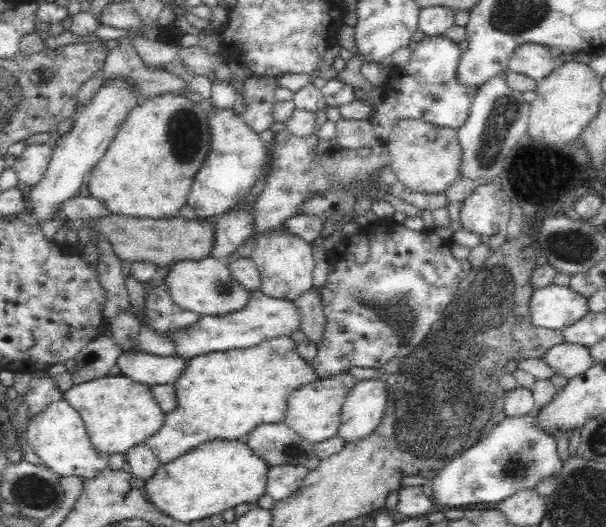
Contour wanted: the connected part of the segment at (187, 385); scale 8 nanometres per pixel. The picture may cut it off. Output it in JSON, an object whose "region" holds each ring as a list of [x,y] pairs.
{"region":[[[283,336],[246,349],[215,351],[190,358],[180,377],[173,383],[177,395],[176,409],[165,415],[162,427],[143,443],[154,452],[161,464],[165,464],[205,441],[218,438],[230,441],[244,439],[258,425],[284,421],[289,395],[300,386],[322,378],[316,375],[310,362],[298,355],[296,347],[291,337]]]}

